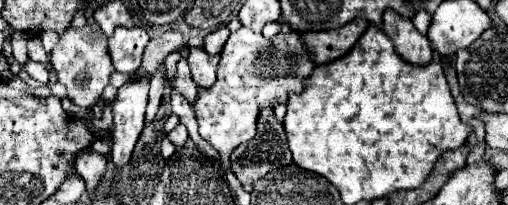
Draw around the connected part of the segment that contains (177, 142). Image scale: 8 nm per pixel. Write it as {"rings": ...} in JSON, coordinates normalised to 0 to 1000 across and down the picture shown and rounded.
{"rings":[[[350,605],[350,615],[346,615],[339,644],[331,644],[327,663],[339,683],[339,702],[343,702],[346,722],[354,722],[354,712],[370,683],[370,634],[366,634],[362,605]]]}

